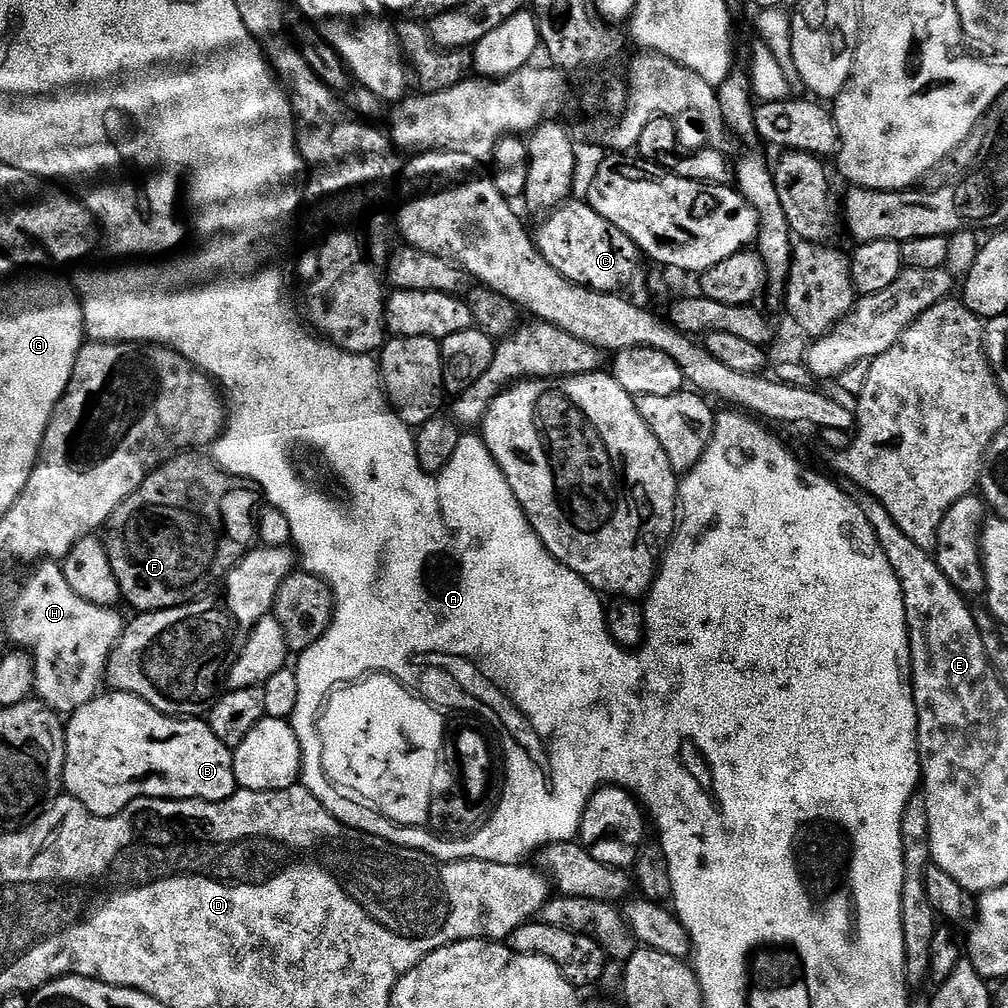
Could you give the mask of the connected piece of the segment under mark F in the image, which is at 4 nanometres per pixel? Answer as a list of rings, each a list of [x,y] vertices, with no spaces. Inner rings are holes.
[[[196,454],[173,455],[171,458],[165,460],[160,467],[150,472],[147,478],[142,482],[142,486],[138,486],[138,490],[134,490],[134,494],[130,494],[130,498],[126,498],[122,501],[118,506],[118,510],[114,510],[114,514],[108,519],[106,525],[106,533],[108,532],[108,536],[106,535],[106,545],[110,570],[114,572],[114,578],[120,587],[123,603],[125,605],[128,603],[130,607],[137,608],[138,611],[144,612],[143,614],[165,612],[167,608],[182,608],[191,605],[191,600],[194,599],[195,596],[202,595],[211,584],[216,584],[219,580],[221,583],[221,581],[227,577],[228,573],[248,555],[250,549],[253,547],[254,541],[257,539],[257,493],[253,491],[251,487],[237,482],[233,477],[229,476],[227,472],[221,472],[207,455],[204,455],[205,457],[192,455]]]

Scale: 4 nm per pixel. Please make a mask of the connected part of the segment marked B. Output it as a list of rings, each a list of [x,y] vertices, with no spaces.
[[[127,694],[113,695],[113,700],[97,698],[85,708],[80,708],[71,713],[66,724],[64,741],[66,742],[66,758],[64,759],[64,787],[63,791],[73,796],[83,808],[95,816],[116,816],[135,805],[137,802],[146,800],[204,800],[208,804],[220,804],[228,800],[238,790],[234,778],[234,762],[232,761],[233,749],[228,748],[214,734],[214,730],[204,718],[177,718],[175,716],[164,716],[158,710],[154,710],[145,700],[137,696]]]

